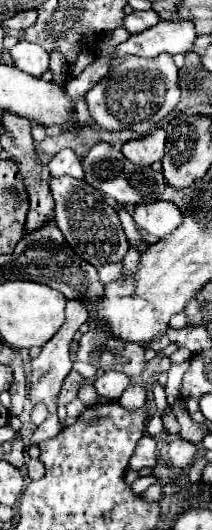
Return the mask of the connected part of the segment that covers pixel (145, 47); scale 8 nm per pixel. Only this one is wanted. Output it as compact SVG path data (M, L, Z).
M161 20L157 26L149 28L147 32L129 36L127 42L119 44L115 50L115 58L125 54L135 54L143 58L155 58L161 52L179 54L189 52L195 44L195 28L191 20Z

